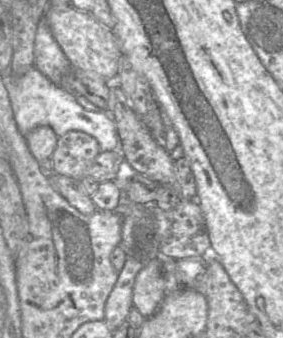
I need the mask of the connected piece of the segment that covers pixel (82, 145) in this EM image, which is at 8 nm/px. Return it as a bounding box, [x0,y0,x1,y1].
[50,131,100,180]

